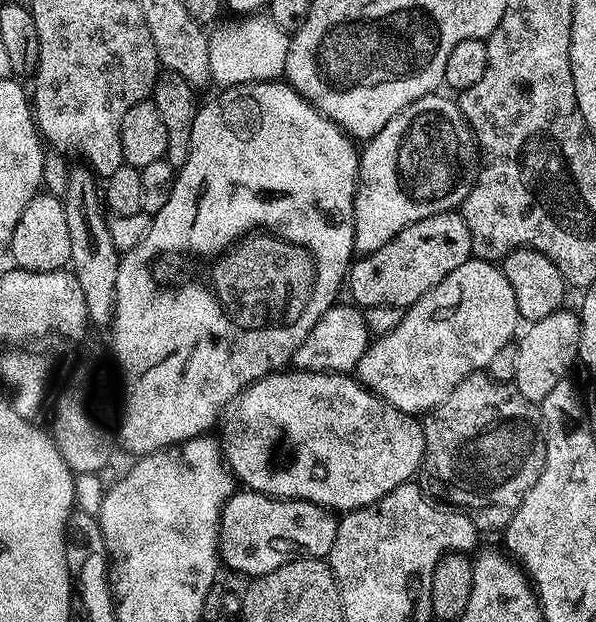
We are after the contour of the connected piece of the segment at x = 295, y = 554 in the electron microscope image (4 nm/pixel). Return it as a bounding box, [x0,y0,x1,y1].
[217,490,338,578]

